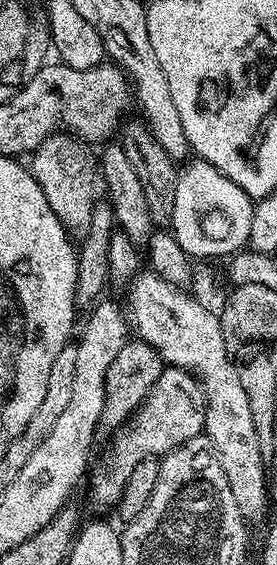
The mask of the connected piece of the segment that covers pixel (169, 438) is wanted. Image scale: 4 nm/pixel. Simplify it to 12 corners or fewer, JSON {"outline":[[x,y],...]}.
{"outline":[[165,365],[91,469],[88,494],[115,507],[130,472],[204,434],[193,374]]}

